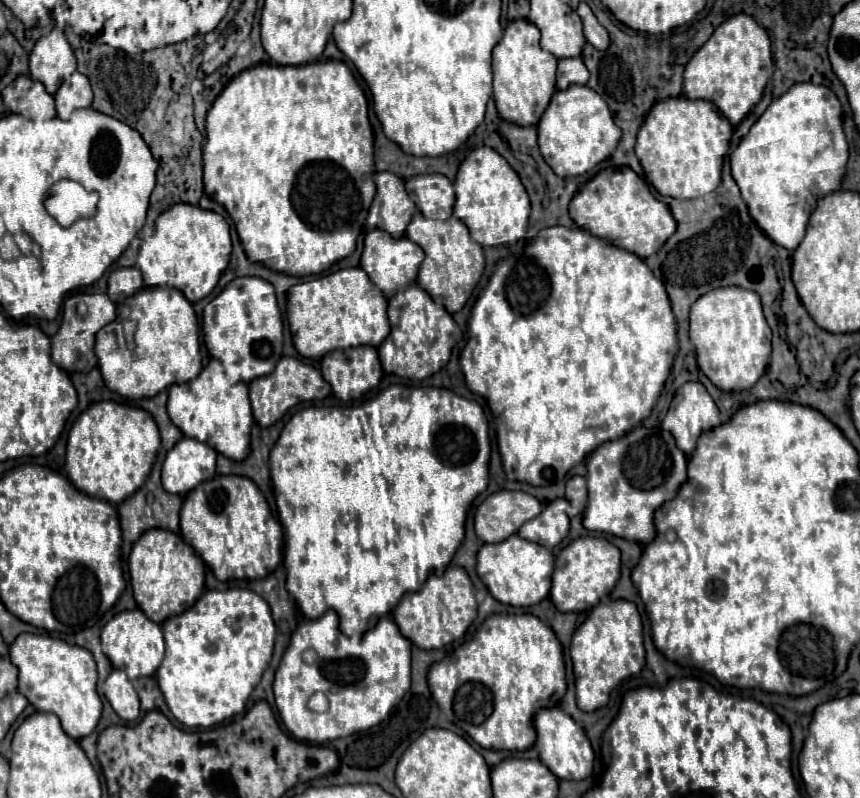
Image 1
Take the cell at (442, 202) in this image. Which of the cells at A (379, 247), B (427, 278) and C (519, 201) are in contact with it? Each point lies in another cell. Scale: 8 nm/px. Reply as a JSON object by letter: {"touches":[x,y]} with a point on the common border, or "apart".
{"A":"apart","B":{"touches":[431,218]},"C":{"touches":[454,198]}}

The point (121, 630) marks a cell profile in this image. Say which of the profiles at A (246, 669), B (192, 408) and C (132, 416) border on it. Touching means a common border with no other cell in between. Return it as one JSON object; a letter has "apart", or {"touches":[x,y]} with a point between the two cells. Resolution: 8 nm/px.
{"A":{"touches":[164,649]},"B":"apart","C":"apart"}

